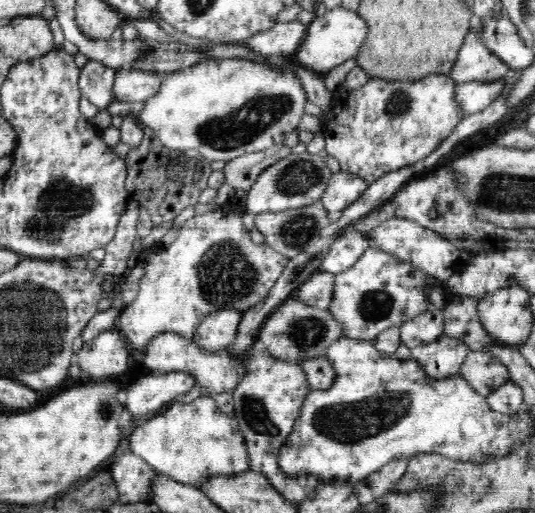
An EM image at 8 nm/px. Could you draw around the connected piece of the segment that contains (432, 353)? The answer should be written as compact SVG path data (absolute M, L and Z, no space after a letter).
M441 336L411 351L411 358L423 365L431 379L444 379L460 372L470 349L458 339Z

